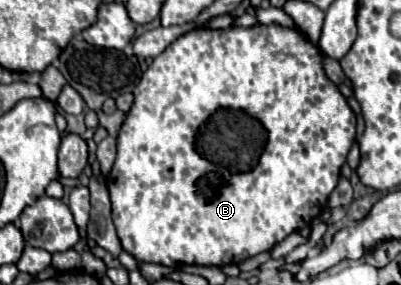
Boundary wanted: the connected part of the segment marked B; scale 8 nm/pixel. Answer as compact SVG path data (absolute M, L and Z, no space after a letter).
M255 24L251 28L227 28L211 30L197 28L193 32L177 38L165 52L161 52L153 64L145 70L141 82L135 88L135 102L127 112L117 138L117 160L113 170L105 178L111 206L113 224L117 226L117 236L125 252L129 252L139 262L155 264L201 264L201 266L227 266L239 264L251 256L271 250L277 242L285 240L291 232L303 230L327 208L327 198L337 186L341 166L345 164L347 152L355 140L355 114L351 112L347 100L337 90L337 86L325 76L321 64L321 52L315 44L303 38L295 28L263 26Z

